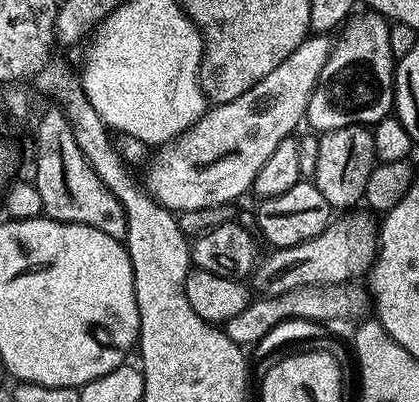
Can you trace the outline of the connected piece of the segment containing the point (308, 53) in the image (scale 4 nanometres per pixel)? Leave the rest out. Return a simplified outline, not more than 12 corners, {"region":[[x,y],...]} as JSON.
{"region":[[310,34],[152,156],[169,211],[233,203],[290,138],[331,50]]}

